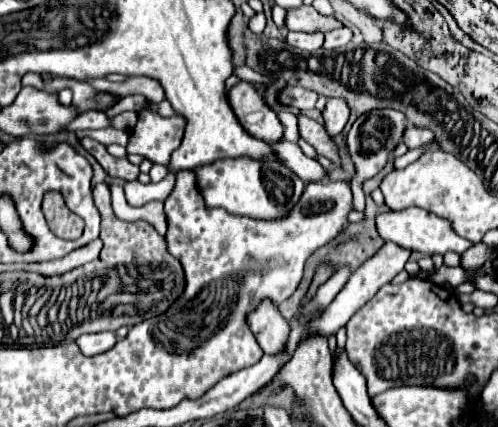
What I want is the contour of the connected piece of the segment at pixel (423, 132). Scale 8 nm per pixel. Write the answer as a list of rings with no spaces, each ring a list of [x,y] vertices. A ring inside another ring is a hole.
[[[406,125],[402,141],[408,145],[408,149],[420,147],[424,143],[430,143],[434,139],[434,133],[430,129],[420,129],[418,125]]]

